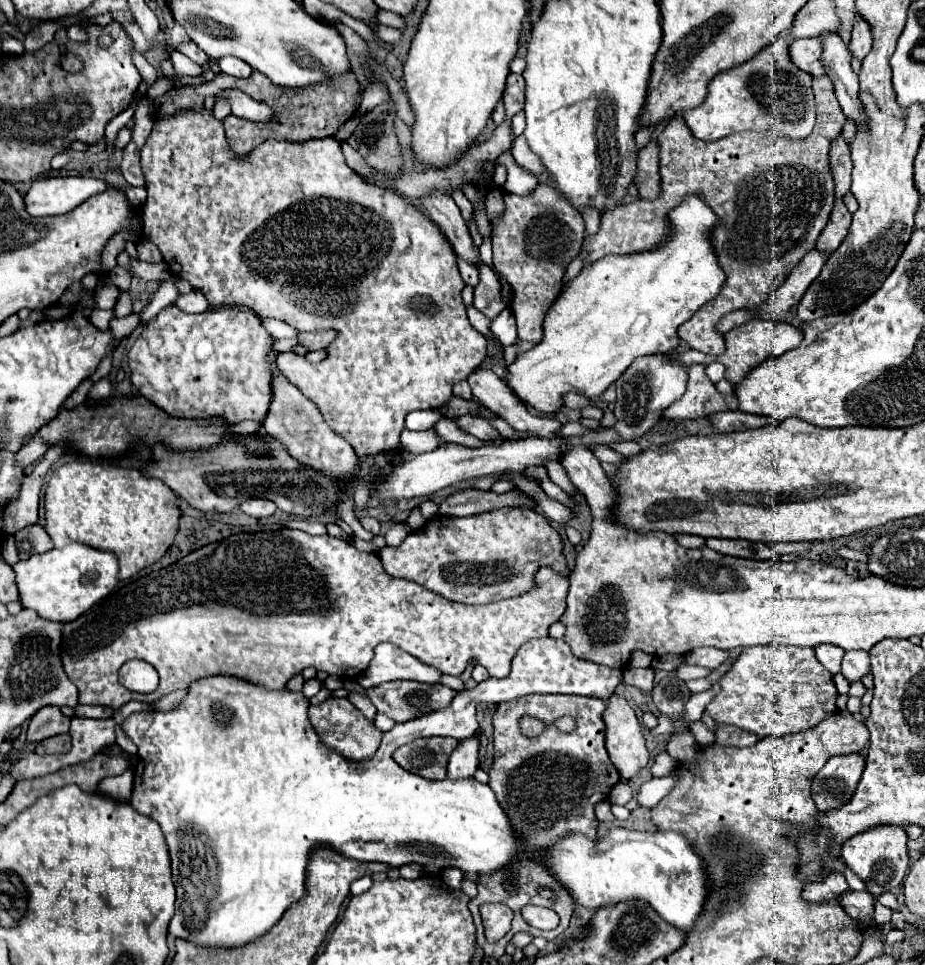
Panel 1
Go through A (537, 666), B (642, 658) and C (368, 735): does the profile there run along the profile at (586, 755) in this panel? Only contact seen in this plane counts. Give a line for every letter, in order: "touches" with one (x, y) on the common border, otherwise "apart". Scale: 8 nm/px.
A: touches (553, 693)
B: apart
C: apart

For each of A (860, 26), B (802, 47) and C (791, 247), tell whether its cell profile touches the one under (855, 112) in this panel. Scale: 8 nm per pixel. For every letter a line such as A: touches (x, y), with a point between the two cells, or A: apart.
A: touches (848, 51)
B: touches (821, 57)
C: touches (835, 95)

